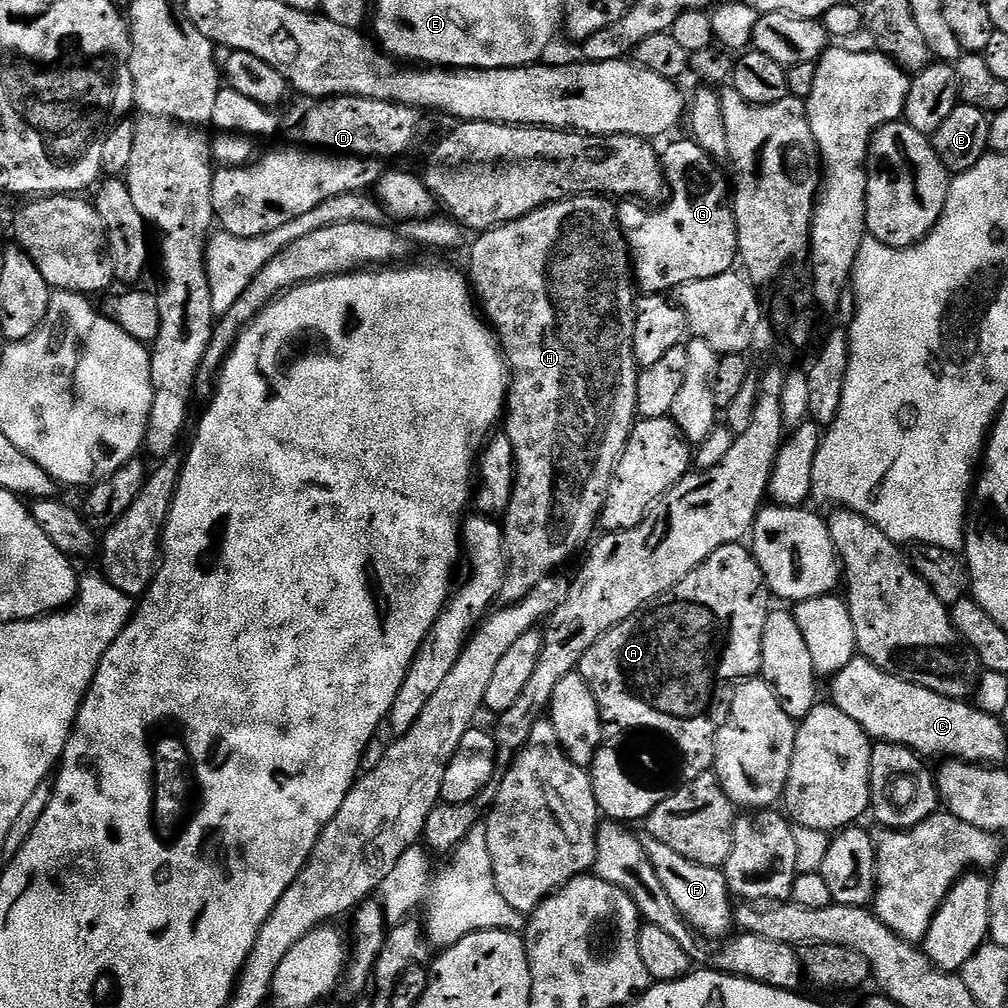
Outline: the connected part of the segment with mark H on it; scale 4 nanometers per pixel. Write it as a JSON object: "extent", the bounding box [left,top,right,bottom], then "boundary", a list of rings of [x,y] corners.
{"extent":[466,194,640,606],"boundary":[[[603,194],[565,196],[564,199],[556,200],[552,204],[543,204],[540,208],[536,208],[530,214],[526,214],[514,222],[506,222],[502,226],[491,228],[488,232],[479,233],[471,241],[470,251],[467,253],[469,256],[466,275],[470,281],[470,287],[482,309],[485,321],[490,325],[502,349],[504,363],[508,366],[510,377],[506,415],[502,420],[502,428],[510,438],[510,446],[514,448],[516,481],[514,482],[514,494],[510,498],[510,506],[502,517],[506,571],[498,600],[504,606],[516,604],[529,596],[549,576],[559,573],[561,571],[559,568],[580,547],[583,549],[593,539],[592,527],[594,529],[597,527],[598,517],[604,505],[604,496],[608,492],[616,463],[620,461],[622,450],[632,433],[632,426],[638,419],[636,395],[638,394],[640,373],[632,345],[638,292],[634,287],[633,277],[630,275],[630,257],[620,223],[616,217],[616,210],[617,205]]]}

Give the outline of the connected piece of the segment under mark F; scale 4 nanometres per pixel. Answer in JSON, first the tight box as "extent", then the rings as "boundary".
{"extent":[640,834,734,938],"boundary":[[[647,834],[640,836],[640,845],[644,847],[646,858],[650,858],[650,866],[654,866],[654,874],[658,874],[658,882],[666,886],[670,902],[674,902],[681,918],[701,937],[724,938],[733,931],[734,900],[728,897],[728,880],[723,876],[725,873],[721,869],[698,866],[698,862],[682,858],[682,854],[670,850],[670,846],[665,846],[662,842],[658,842],[658,838]]]}

